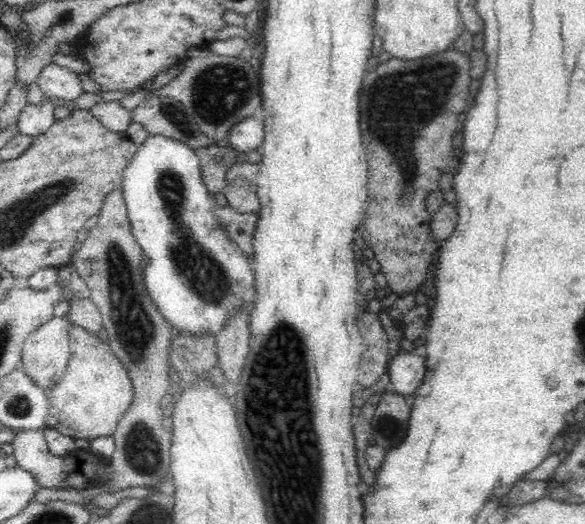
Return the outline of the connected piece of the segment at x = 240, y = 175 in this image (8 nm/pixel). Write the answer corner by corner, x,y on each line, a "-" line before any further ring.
248,161
237,163
227,171
223,194
234,211
240,214
258,214
261,208
257,196
259,168

